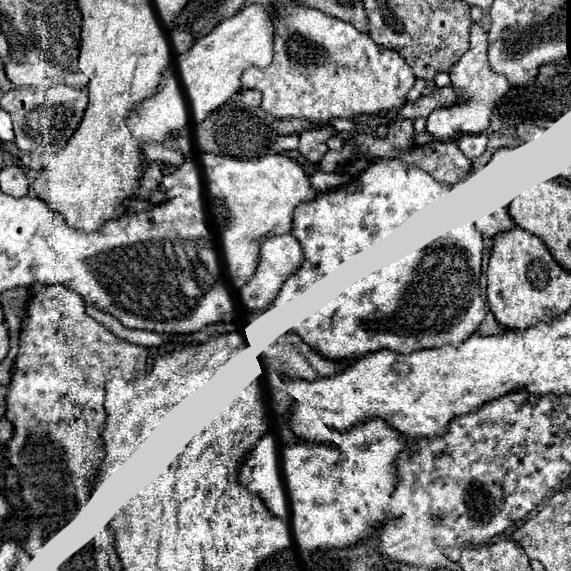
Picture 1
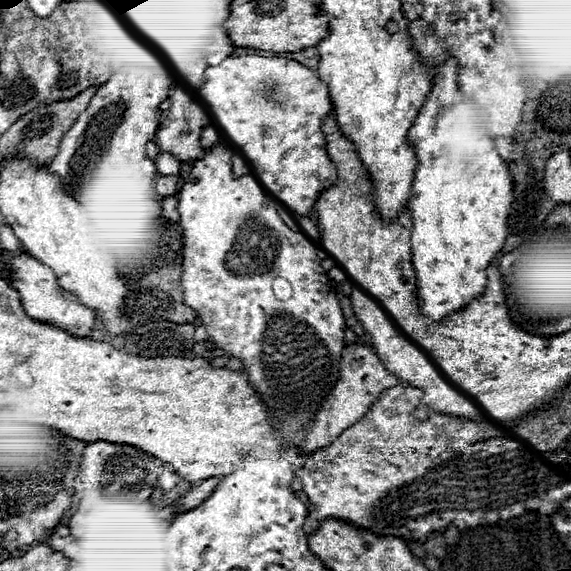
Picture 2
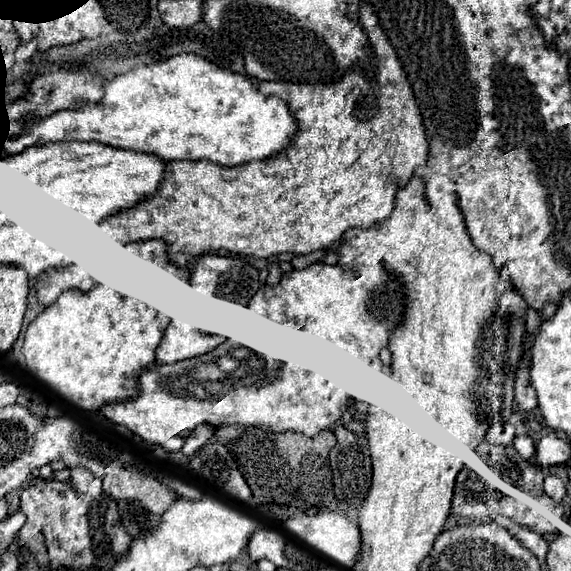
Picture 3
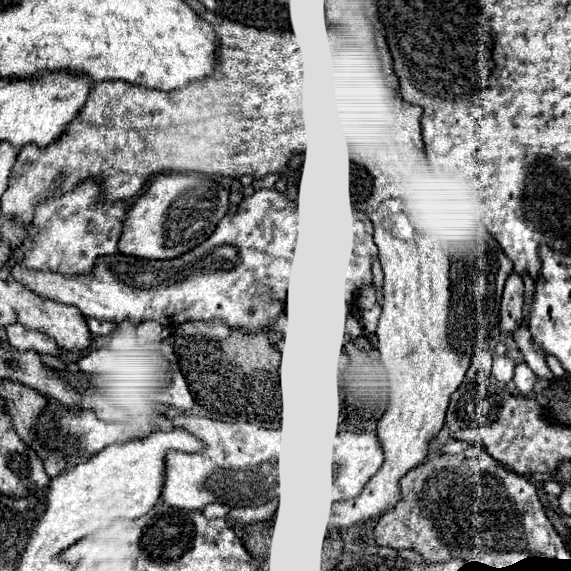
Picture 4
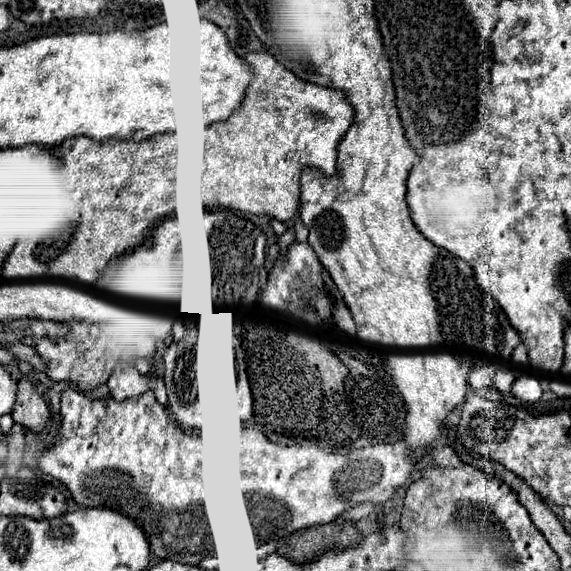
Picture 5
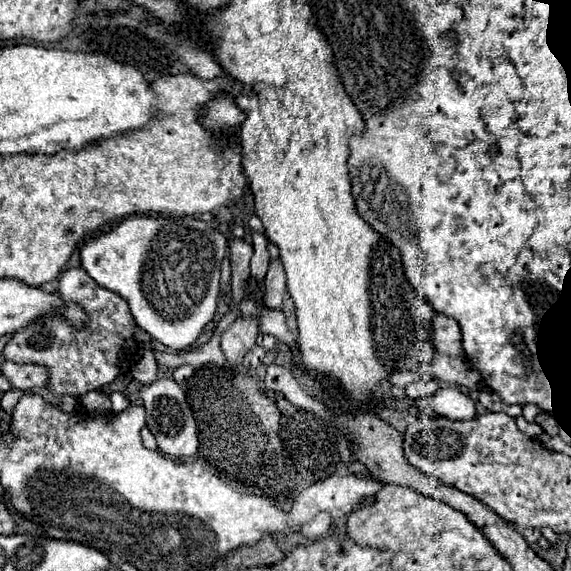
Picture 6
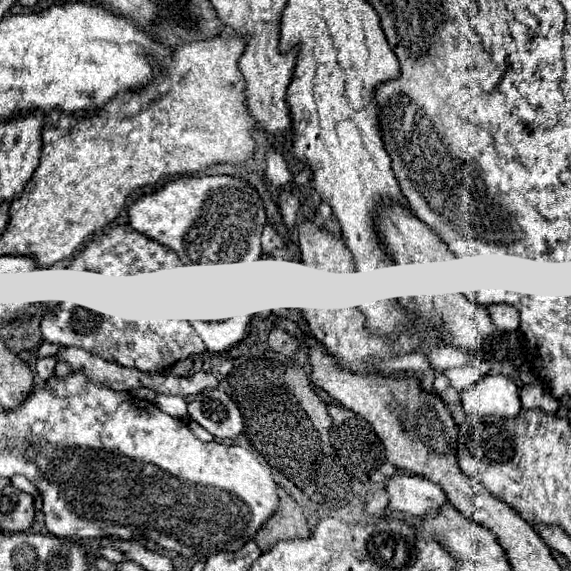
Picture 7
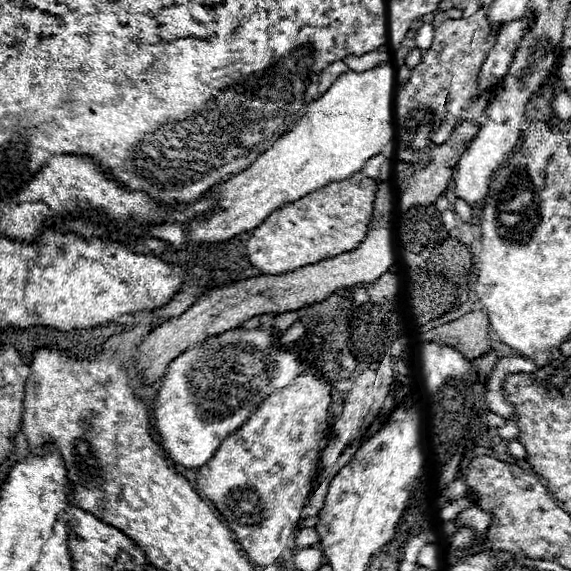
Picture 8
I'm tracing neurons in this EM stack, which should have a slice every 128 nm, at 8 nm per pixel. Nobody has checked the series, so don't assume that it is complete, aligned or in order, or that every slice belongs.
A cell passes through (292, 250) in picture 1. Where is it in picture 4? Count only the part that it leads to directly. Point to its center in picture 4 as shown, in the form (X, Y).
(179, 211)

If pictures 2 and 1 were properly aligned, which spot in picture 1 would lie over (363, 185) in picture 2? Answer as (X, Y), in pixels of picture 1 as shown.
(337, 384)

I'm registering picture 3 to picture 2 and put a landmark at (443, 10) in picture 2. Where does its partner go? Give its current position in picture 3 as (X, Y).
(20, 125)

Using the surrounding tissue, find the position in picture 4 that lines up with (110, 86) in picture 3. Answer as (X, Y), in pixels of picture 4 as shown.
(87, 6)

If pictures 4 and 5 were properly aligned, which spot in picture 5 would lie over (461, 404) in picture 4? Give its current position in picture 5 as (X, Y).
(469, 428)

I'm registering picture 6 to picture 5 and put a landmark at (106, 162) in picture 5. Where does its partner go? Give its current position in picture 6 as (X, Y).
(69, 171)

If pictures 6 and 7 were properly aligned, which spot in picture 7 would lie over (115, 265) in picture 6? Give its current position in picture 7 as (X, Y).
(169, 233)

